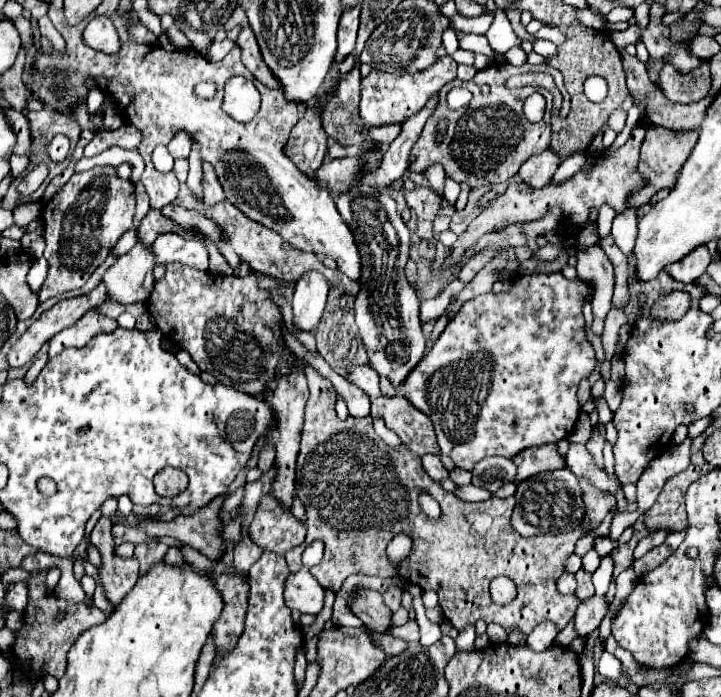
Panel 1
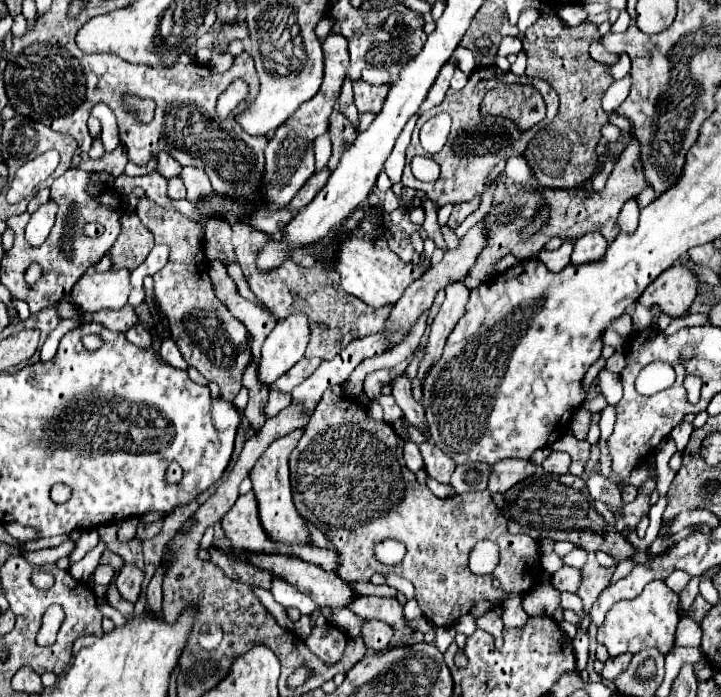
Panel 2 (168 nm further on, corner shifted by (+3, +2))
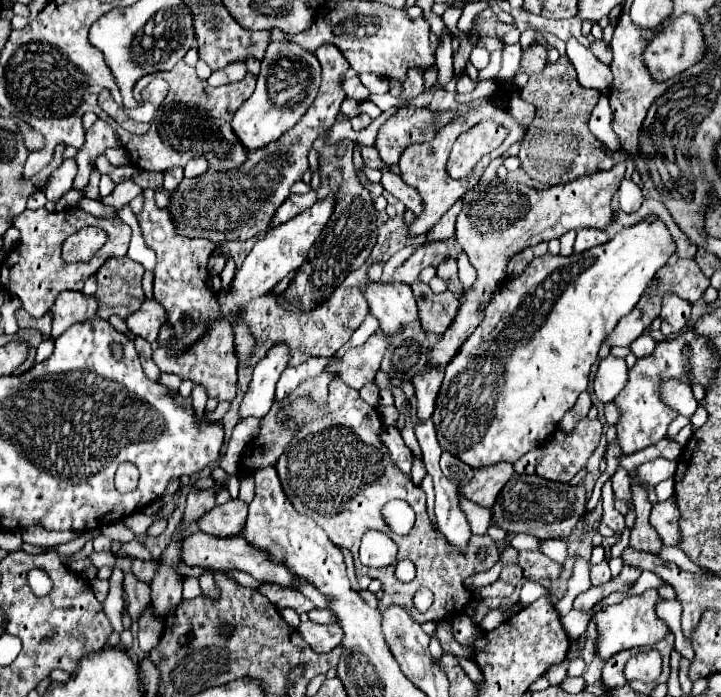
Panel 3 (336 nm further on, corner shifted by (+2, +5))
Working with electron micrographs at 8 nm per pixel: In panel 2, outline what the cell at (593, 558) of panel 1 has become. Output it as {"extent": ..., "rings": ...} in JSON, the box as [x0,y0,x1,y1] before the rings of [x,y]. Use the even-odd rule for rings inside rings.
{"extent":[562,549,588,569],"rings":[[[574,549],[572,553],[568,553],[568,555],[562,557],[562,565],[580,569],[580,567],[586,563],[586,559],[588,559],[588,551],[584,551],[584,549]]]}

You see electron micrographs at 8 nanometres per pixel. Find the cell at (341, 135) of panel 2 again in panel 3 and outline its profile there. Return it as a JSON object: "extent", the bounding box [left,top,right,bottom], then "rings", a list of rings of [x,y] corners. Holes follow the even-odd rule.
{"extent":[285,138,377,308],"rings":[[[318,138],[313,148],[319,156],[319,176],[321,176],[317,198],[325,198],[329,192],[337,192],[337,206],[325,230],[311,246],[307,260],[303,262],[303,266],[299,268],[297,276],[293,278],[293,282],[285,292],[285,298],[301,302],[305,308],[311,308],[323,302],[325,298],[329,298],[329,294],[345,280],[345,276],[357,270],[369,258],[377,240],[377,220],[375,220],[377,210],[373,206],[373,198],[369,190],[365,190],[365,186],[359,182],[351,160],[354,142],[343,140],[337,146],[328,146]]]}

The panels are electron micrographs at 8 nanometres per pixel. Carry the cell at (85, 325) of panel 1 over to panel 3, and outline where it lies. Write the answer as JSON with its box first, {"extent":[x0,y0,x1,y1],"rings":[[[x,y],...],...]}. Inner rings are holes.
{"extent":[125,300,165,342],"rings":[[[145,300],[139,310],[125,318],[125,324],[131,334],[139,334],[149,342],[157,340],[159,328],[165,322],[165,308],[155,300]]]}

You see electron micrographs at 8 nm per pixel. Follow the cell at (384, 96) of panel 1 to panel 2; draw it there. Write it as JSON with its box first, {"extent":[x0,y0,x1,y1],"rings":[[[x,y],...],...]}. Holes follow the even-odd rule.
{"extent":[352,81,390,113],"rings":[[[354,81],[352,83],[352,89],[354,89],[354,103],[358,107],[360,113],[366,113],[366,111],[372,111],[372,113],[380,113],[382,109],[382,103],[384,103],[384,97],[388,95],[388,89],[390,85],[370,85],[366,81]]]}

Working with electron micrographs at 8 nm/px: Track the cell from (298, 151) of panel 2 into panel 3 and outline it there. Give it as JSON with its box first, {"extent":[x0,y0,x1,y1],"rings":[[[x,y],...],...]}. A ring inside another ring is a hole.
{"extent":[169,44,349,242],"rings":[[[325,44],[317,48],[315,56],[319,58],[323,68],[323,82],[317,98],[301,116],[297,126],[293,126],[293,130],[287,130],[277,142],[251,152],[247,162],[237,170],[207,170],[199,178],[183,178],[179,188],[171,192],[169,210],[179,234],[187,238],[207,238],[211,242],[243,242],[271,228],[273,214],[289,198],[293,184],[301,180],[303,174],[309,170],[308,156],[313,143],[321,132],[335,124],[335,116],[345,98],[341,82],[343,74],[349,68],[349,62],[345,62],[341,50],[337,50],[337,46]]]}

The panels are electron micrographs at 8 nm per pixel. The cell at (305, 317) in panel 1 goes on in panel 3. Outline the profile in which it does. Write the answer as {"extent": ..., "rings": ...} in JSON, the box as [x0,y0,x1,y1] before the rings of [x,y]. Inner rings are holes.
{"extent":[239,342,289,418],"rings":[[[275,342],[265,354],[265,358],[261,358],[261,362],[257,362],[257,366],[253,368],[249,390],[239,408],[241,418],[245,416],[261,418],[269,412],[269,408],[273,406],[275,384],[287,366],[289,366],[289,346],[285,342]]]}

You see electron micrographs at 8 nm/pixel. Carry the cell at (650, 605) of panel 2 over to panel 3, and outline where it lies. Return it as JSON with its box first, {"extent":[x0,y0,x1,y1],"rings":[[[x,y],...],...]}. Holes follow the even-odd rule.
{"extent":[595,588,669,660],"rings":[[[655,588],[639,594],[639,596],[629,596],[625,600],[621,600],[619,604],[607,606],[601,612],[597,612],[595,622],[597,622],[597,630],[599,630],[599,640],[597,640],[597,654],[601,656],[601,660],[609,660],[613,654],[635,648],[635,646],[653,646],[657,642],[661,642],[661,638],[665,638],[665,634],[669,634],[669,626],[655,614],[655,606],[657,602],[661,602],[661,596]]]}

